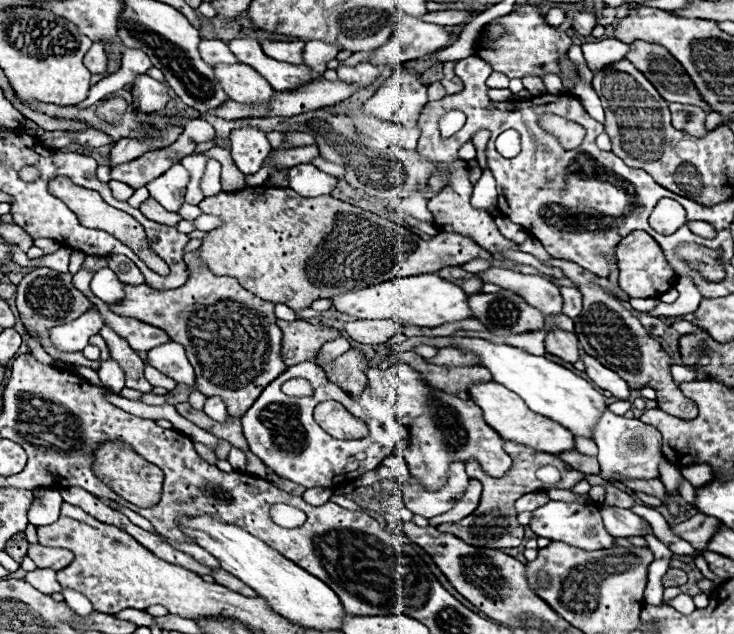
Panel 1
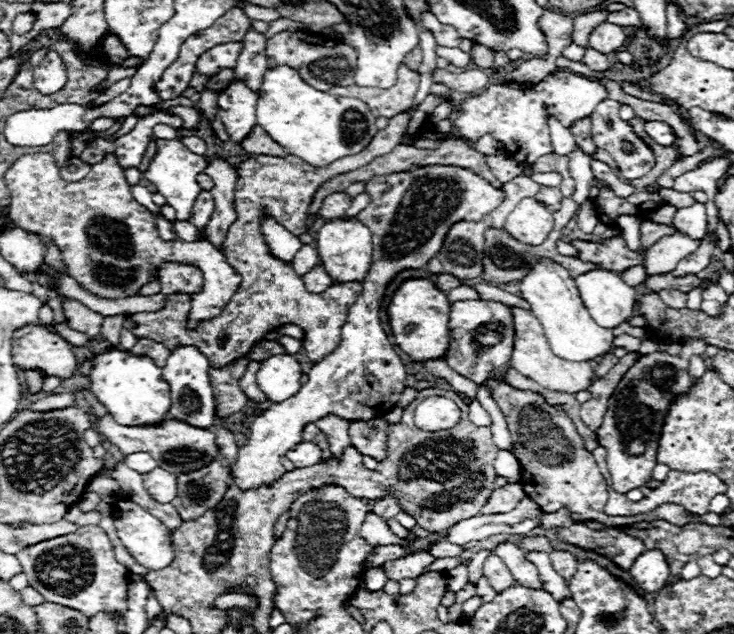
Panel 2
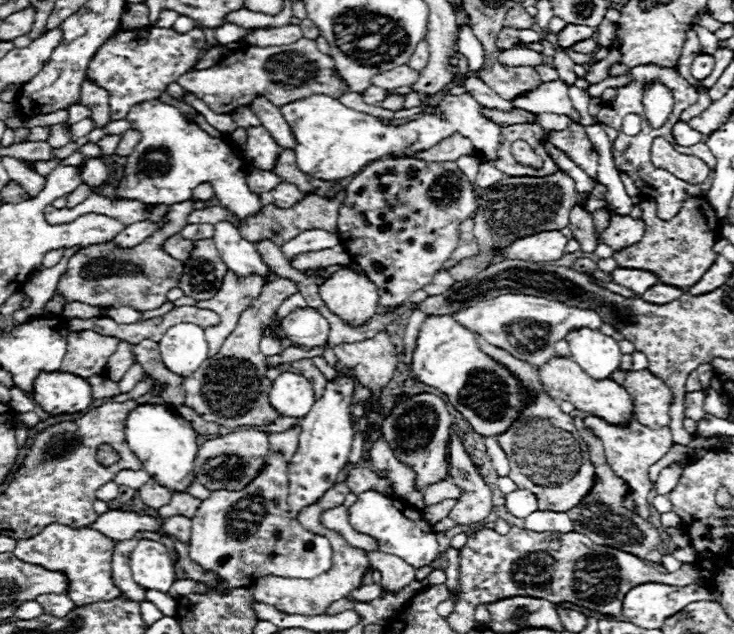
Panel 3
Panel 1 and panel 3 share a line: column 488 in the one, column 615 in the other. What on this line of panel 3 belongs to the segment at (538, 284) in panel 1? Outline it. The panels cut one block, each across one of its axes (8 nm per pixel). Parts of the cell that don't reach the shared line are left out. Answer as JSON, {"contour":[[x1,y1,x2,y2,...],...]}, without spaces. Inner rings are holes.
{"contour":[[616,268,612,274,612,282,622,284,626,288,630,288,632,292,636,292,638,296,644,294,650,286,658,284,658,276,646,270,634,270,634,268]]}

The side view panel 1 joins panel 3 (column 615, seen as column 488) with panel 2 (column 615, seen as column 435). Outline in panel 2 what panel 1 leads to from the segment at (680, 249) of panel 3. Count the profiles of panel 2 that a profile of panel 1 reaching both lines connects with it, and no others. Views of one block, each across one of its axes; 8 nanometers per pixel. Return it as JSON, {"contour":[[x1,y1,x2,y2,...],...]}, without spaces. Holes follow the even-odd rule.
{"contour":[[622,236,608,238,604,242,584,242,584,240,572,240,570,242,578,250,580,260,588,260,592,264,598,264,604,270,612,272,624,272,632,266,642,264,642,256,634,254,626,244]]}

